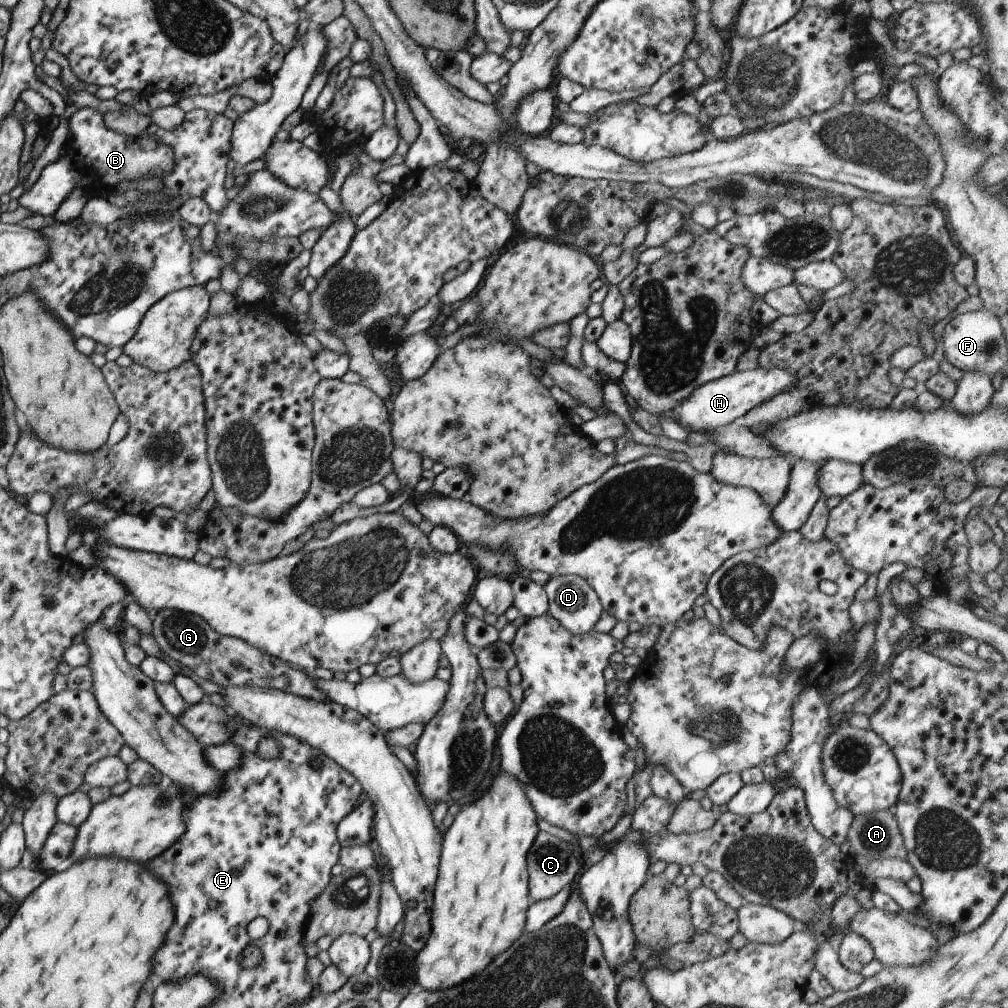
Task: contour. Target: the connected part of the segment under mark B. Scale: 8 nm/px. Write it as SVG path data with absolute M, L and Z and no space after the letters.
M80 108L71 114L68 119L68 135L59 157L42 168L36 182L27 192L21 193L17 202L19 207L27 208L31 215L52 216L55 214L59 204L69 196L74 188L85 190L88 198L105 197L121 181L131 181L137 178L145 179L152 176L167 176L167 172L171 172L173 166L175 166L175 154L173 154L171 148L165 146L165 144L159 144L145 130L137 135L130 136L113 132L113 130L105 128L100 112L92 108Z

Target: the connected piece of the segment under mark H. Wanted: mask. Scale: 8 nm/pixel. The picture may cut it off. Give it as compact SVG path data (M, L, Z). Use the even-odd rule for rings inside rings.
M757 367L742 372L733 371L727 376L711 380L695 388L685 400L681 400L675 408L671 408L670 416L688 433L710 431L735 422L736 418L743 416L754 406L763 404L776 394L786 392L787 388L795 382L797 378L783 368L765 370L765 368Z

